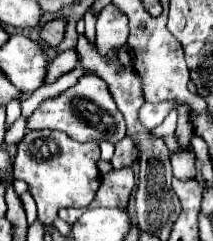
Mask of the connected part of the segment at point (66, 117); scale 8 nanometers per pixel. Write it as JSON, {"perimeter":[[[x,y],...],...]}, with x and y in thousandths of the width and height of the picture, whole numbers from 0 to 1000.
{"perimeter":[[[446,307],[380,315],[371,340],[315,382],[296,382],[277,407],[211,415],[136,490],[127,531],[136,539],[202,539],[202,531],[286,539],[362,589],[512,581],[521,598],[549,598],[559,581],[587,573],[587,498],[568,490],[568,465],[549,456],[502,349]]]}

